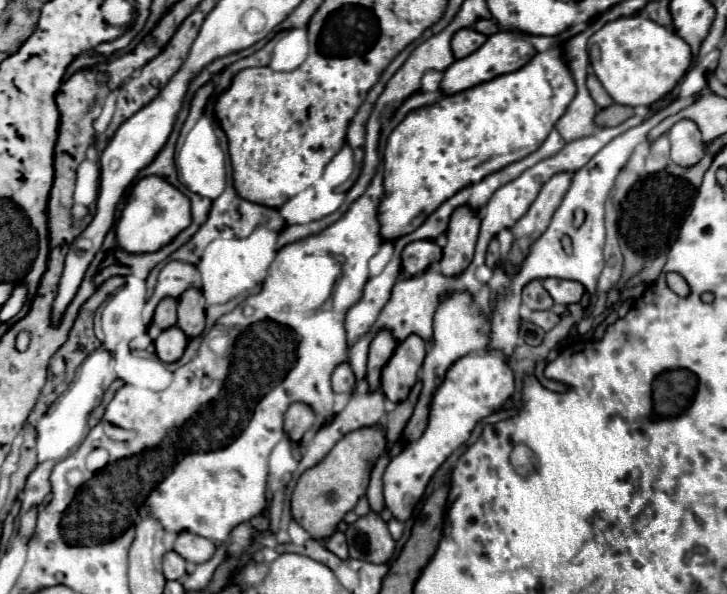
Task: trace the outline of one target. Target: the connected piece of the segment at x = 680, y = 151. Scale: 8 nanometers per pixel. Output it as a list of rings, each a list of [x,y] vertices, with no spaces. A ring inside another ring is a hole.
[[[683,119],[675,123],[669,131],[669,139],[671,139],[671,161],[673,163],[691,167],[703,159],[705,145],[703,145],[699,127],[693,121]]]

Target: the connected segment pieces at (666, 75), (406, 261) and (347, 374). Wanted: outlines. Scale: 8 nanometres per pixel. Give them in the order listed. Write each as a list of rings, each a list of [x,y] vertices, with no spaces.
[[[641,15],[619,17],[597,31],[589,43],[589,59],[597,79],[619,105],[653,105],[673,91],[691,65],[689,45],[673,31]]]
[[[413,241],[403,249],[403,269],[409,275],[417,275],[421,271],[425,271],[431,265],[431,257],[433,263],[441,259],[441,247],[435,241]]]
[[[341,363],[333,373],[333,391],[335,393],[349,393],[355,387],[355,375],[347,363]]]

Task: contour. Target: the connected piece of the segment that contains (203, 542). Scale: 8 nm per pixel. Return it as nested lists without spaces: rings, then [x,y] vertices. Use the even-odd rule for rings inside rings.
[[[183,531],[177,535],[177,541],[175,541],[175,547],[173,547],[183,559],[187,559],[189,563],[203,563],[203,561],[209,561],[215,553],[215,543],[205,539],[205,537],[199,537],[195,533],[189,533],[189,531]]]

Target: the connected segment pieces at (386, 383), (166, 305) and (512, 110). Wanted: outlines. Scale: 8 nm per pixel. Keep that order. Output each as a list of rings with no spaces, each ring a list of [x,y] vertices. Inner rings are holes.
[[[409,335],[397,345],[381,375],[381,389],[389,401],[399,403],[407,399],[411,387],[417,383],[425,353],[425,341],[419,335]]]
[[[167,297],[163,299],[157,309],[155,309],[155,317],[153,317],[153,323],[163,331],[163,329],[169,329],[177,323],[177,301]]]
[[[555,45],[553,49],[535,53],[523,69],[441,97],[431,107],[411,111],[391,133],[383,155],[385,193],[379,205],[381,239],[395,241],[413,233],[459,189],[539,149],[573,97],[575,79],[567,69],[567,61],[563,61],[563,45]]]

